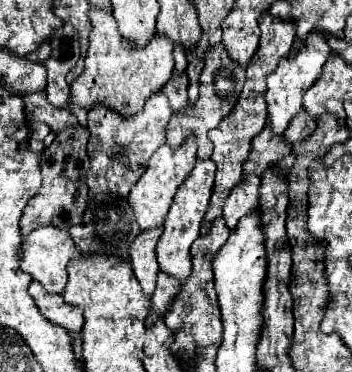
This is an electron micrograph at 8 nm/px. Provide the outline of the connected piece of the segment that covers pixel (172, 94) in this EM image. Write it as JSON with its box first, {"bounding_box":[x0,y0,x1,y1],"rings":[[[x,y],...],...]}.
{"bounding_box":[164,75,188,111],"rings":[[[172,75],[172,79],[168,81],[168,87],[164,87],[164,95],[168,97],[172,111],[184,111],[186,109],[186,105],[188,105],[186,87],[188,87],[186,75]]]}

